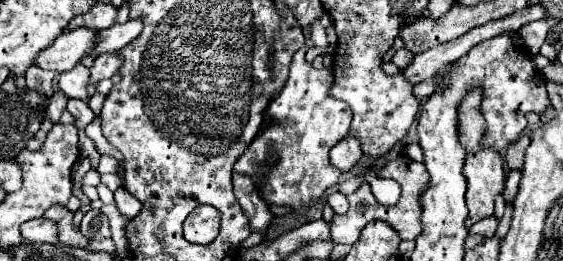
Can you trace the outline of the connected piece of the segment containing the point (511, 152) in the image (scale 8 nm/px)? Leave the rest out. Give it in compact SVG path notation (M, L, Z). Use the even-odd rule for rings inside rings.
M524 135L524 137L520 137L518 141L514 141L514 143L506 149L504 161L506 161L506 167L508 167L510 171L514 171L514 169L522 171L522 165L524 165L524 153L526 153L528 145L530 145L530 139Z

